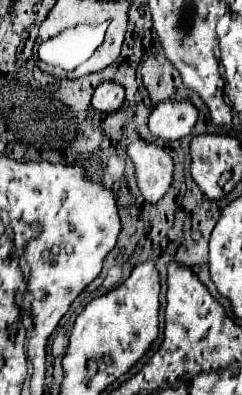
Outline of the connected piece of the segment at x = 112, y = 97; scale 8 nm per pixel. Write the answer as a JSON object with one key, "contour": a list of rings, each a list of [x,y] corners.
{"contour":[[[115,82],[99,84],[93,94],[93,110],[103,116],[119,112],[123,108],[123,102],[125,102],[125,92]]]}

